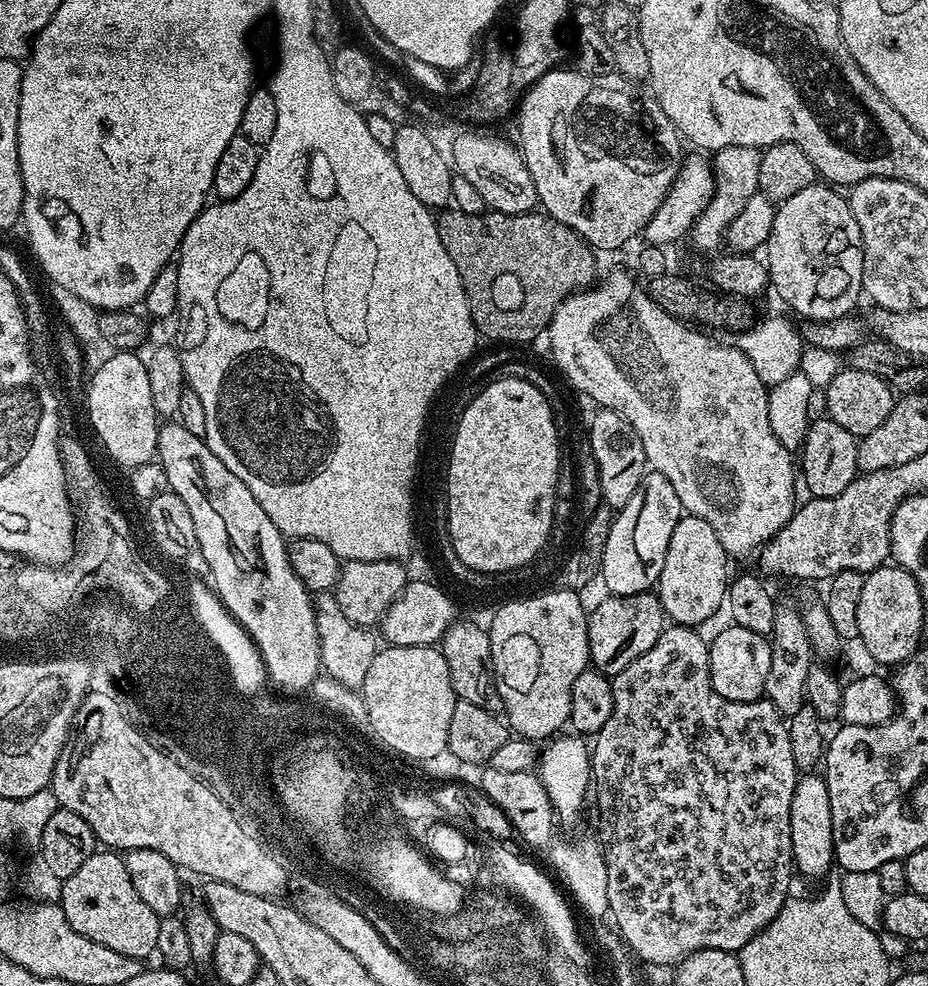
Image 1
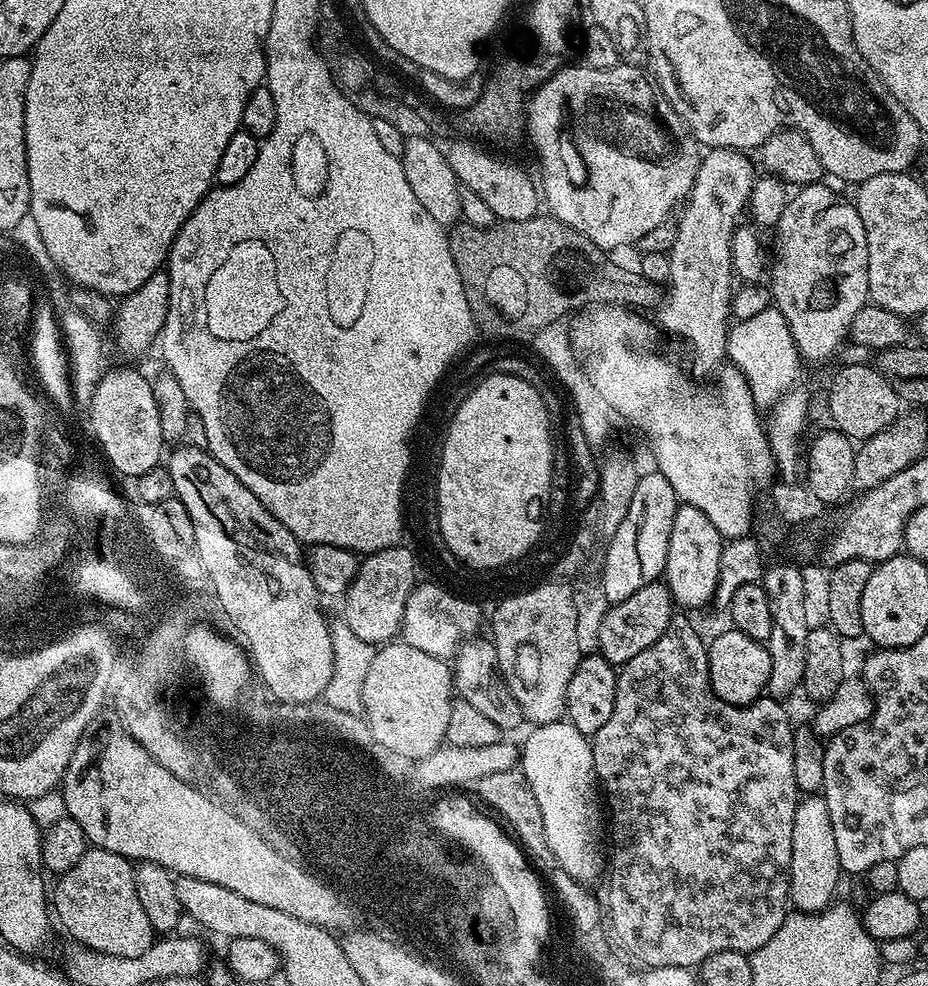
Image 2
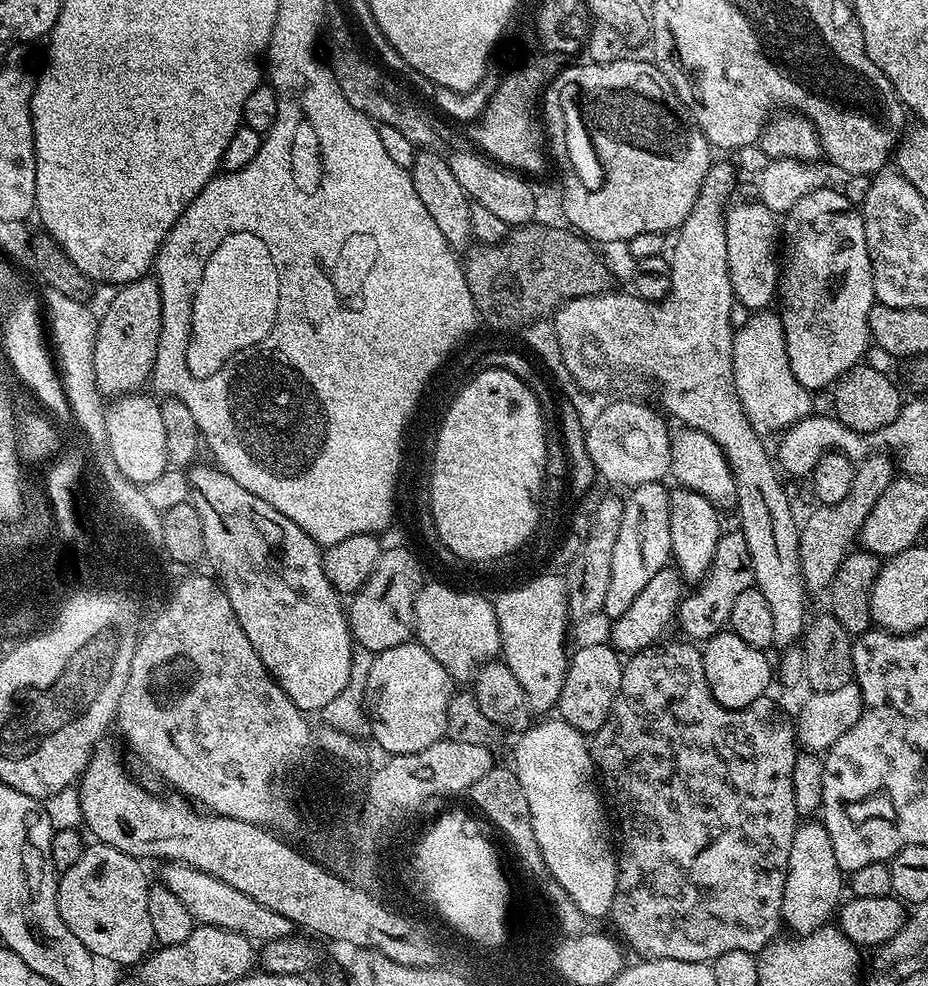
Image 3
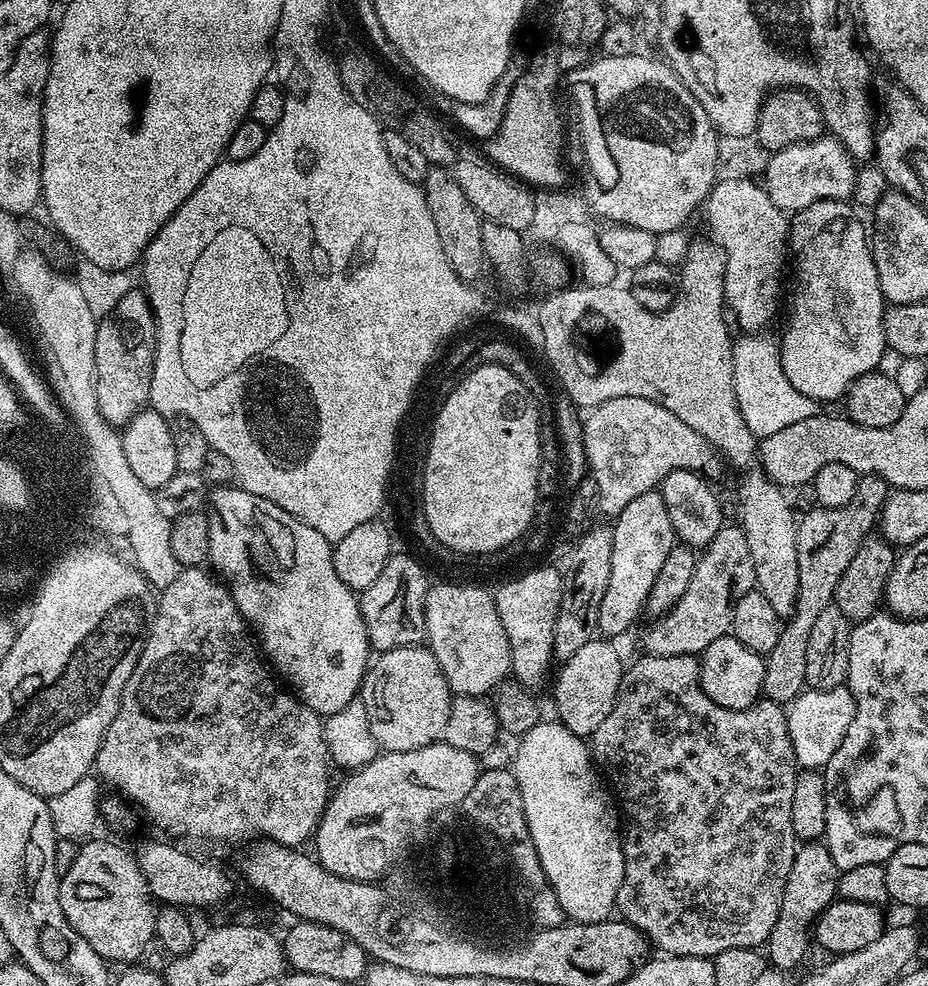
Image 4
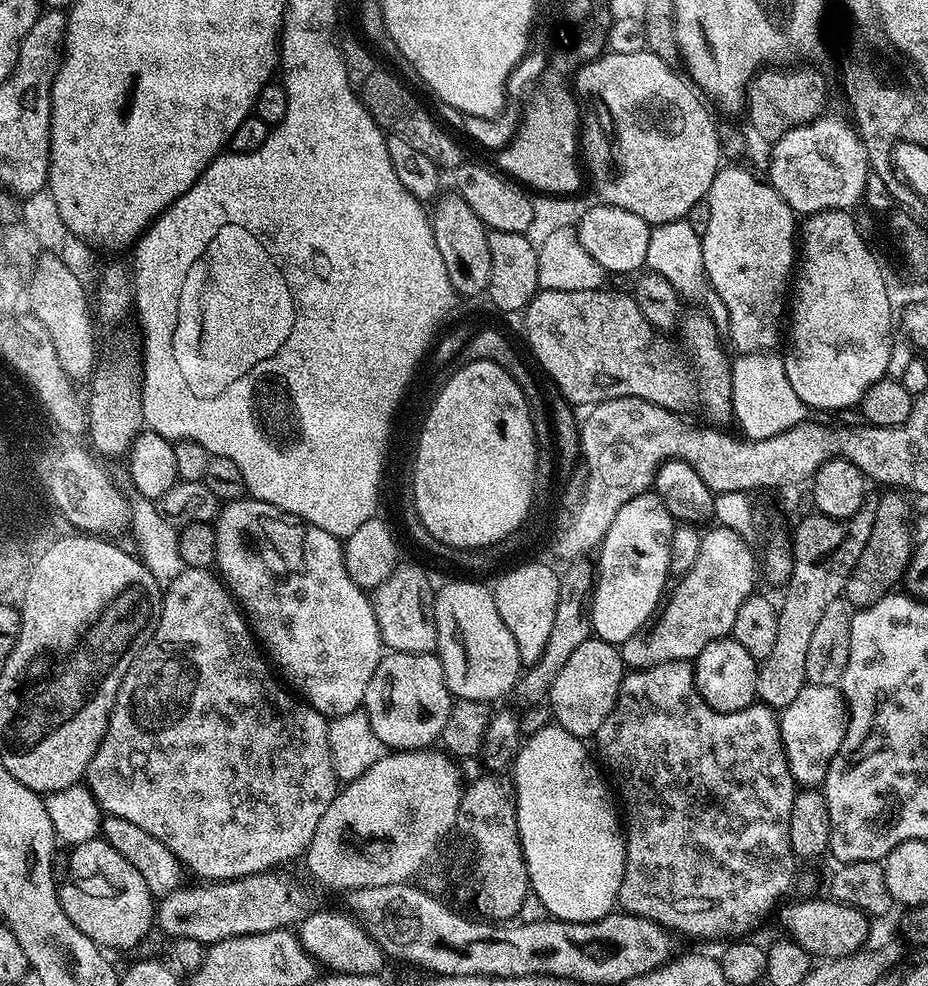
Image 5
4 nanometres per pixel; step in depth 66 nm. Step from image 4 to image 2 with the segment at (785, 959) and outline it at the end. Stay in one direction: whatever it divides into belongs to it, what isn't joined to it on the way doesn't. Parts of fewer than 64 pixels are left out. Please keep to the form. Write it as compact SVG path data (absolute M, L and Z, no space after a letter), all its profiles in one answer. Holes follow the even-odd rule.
M808 794L797 799L794 810L794 838L790 842L790 874L788 898L791 907L798 912L820 912L837 899L836 887L840 884L842 869L838 858L838 842L834 842L834 826L830 826L830 810L823 795Z

